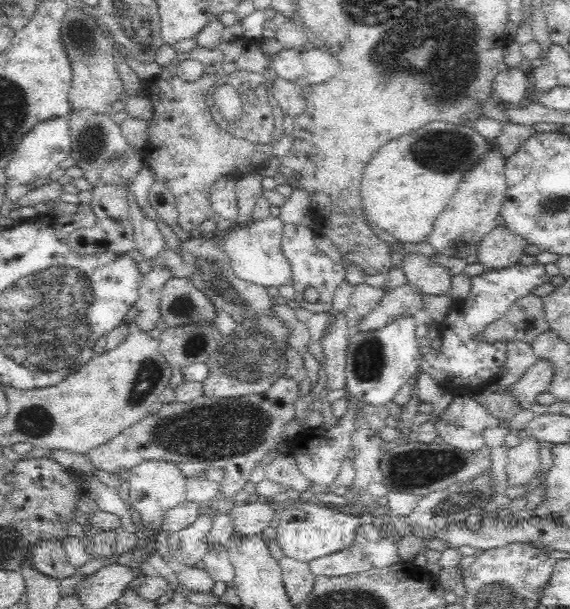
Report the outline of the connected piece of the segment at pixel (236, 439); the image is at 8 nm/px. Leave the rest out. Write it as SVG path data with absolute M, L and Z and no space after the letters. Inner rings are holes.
M283 377L263 393L237 398L215 399L201 395L193 401L163 404L156 414L148 414L109 441L88 449L95 468L115 473L143 461L205 463L221 470L220 497L230 499L252 478L253 469L271 450L284 442L285 426L295 417L295 380Z

